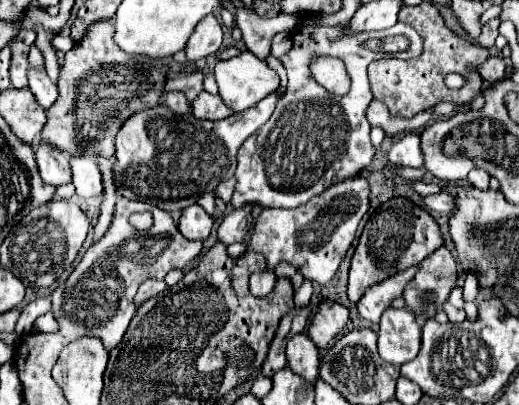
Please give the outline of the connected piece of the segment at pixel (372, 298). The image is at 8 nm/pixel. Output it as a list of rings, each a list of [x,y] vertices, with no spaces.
[[[406,268],[404,272],[398,272],[382,282],[378,282],[376,286],[368,288],[362,298],[358,300],[358,312],[360,316],[364,316],[364,320],[378,324],[382,312],[392,304],[394,298],[402,298],[402,292],[406,288],[406,284],[416,276],[418,268]]]

